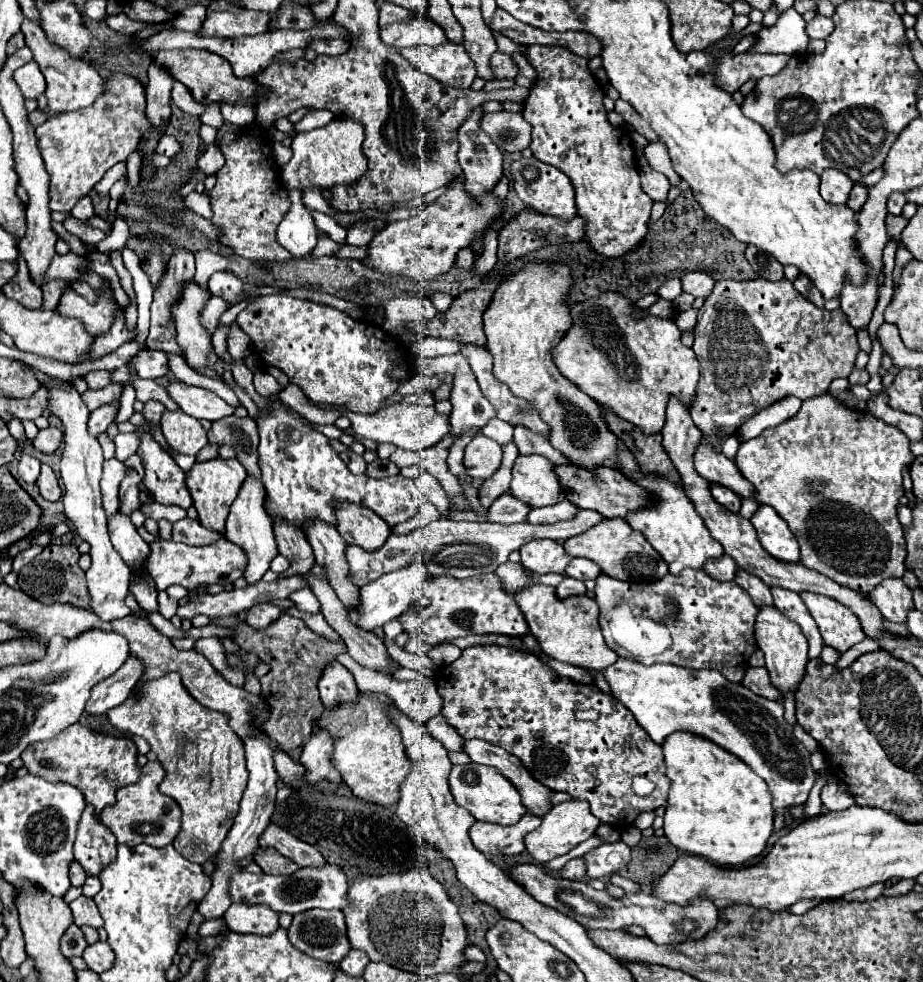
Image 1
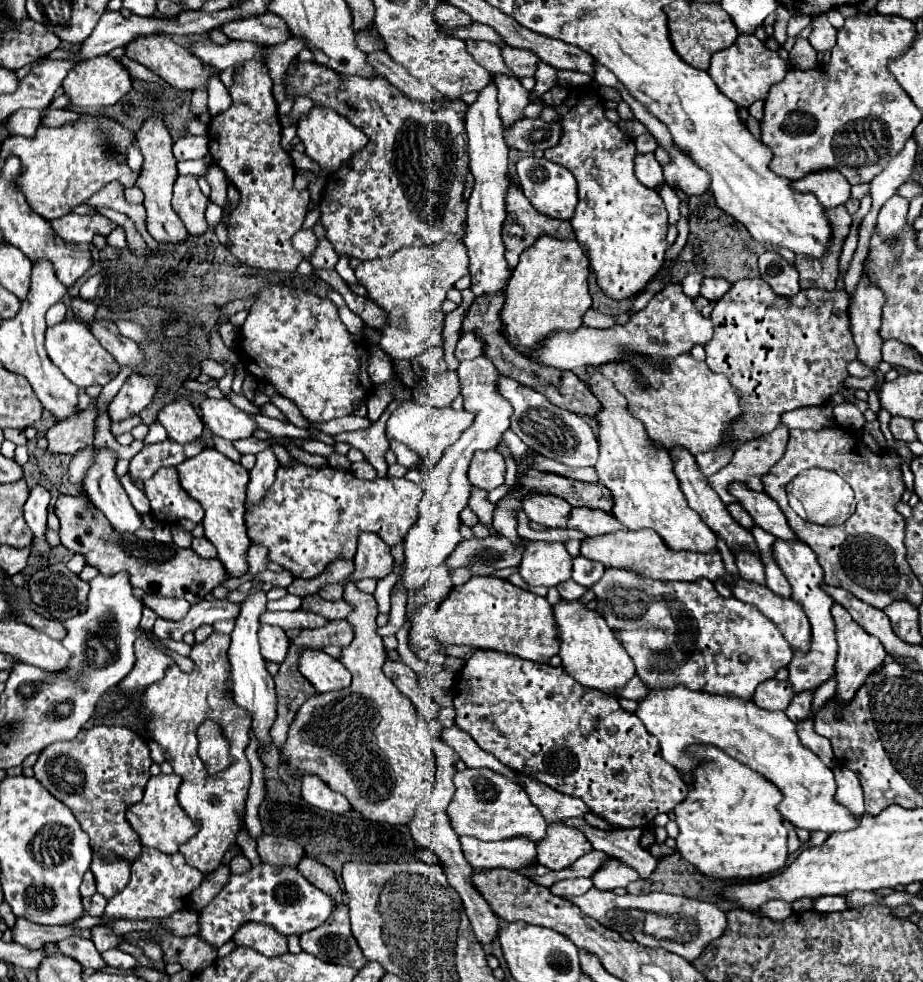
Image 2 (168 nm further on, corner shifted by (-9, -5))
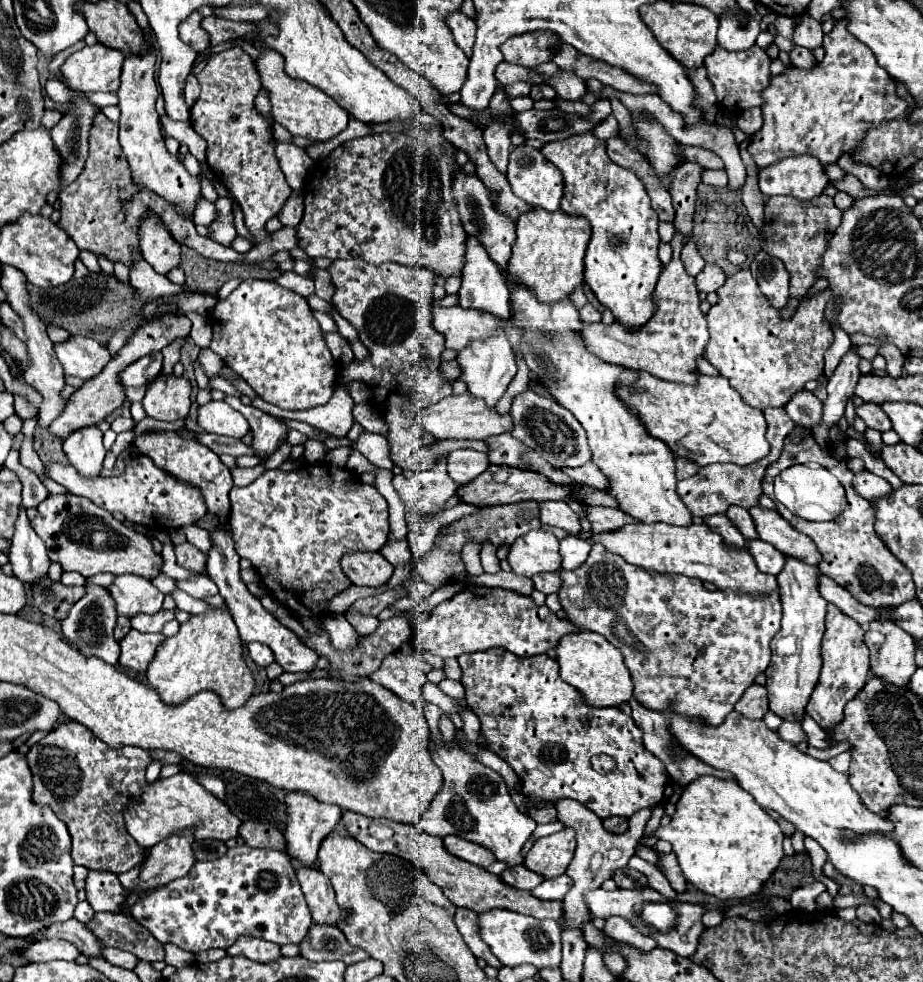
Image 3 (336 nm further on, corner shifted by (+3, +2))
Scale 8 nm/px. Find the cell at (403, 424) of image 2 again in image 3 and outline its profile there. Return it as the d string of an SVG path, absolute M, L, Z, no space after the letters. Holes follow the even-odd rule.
M470 393L444 397L442 401L426 407L420 413L420 421L424 425L424 431L434 439L488 439L492 435L510 431L512 427L510 415L498 415L496 409L488 409L482 399L476 399Z

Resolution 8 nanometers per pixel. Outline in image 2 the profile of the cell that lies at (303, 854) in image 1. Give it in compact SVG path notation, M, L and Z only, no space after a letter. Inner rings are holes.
M302 858L298 864L298 870L302 872L302 876L316 888L322 888L322 892L326 892L334 904L342 904L342 890L334 878L334 872L330 868L326 868L324 864L318 864L314 858Z

